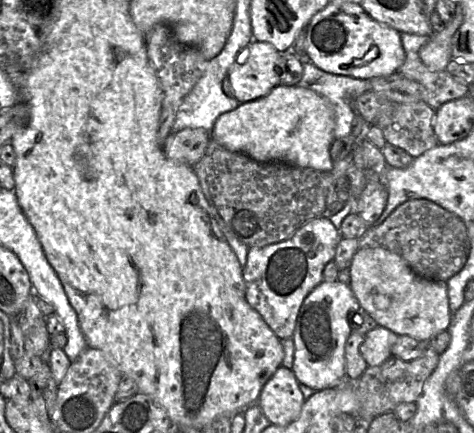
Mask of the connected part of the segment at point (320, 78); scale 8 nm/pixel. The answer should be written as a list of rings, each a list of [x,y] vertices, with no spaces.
[[[305,61],[303,76],[297,85],[311,89],[326,99],[334,114],[334,137],[338,139],[351,134],[357,116],[352,102],[362,93],[371,91],[372,82],[327,72]]]

